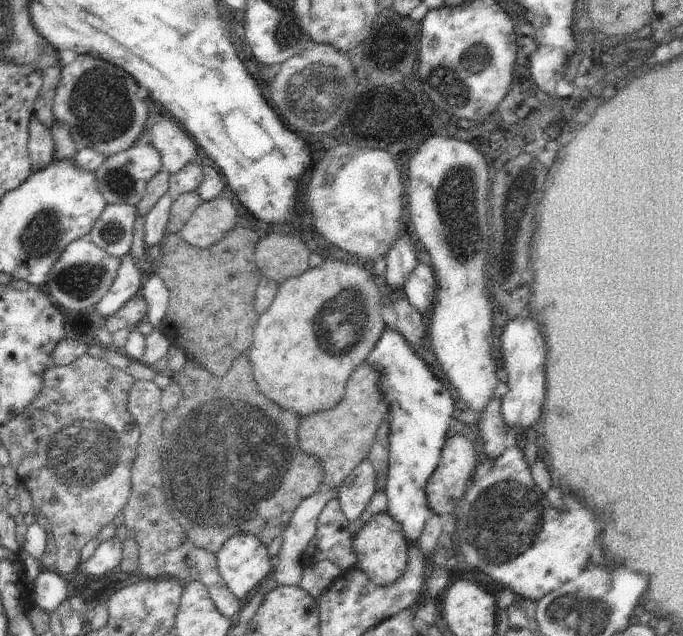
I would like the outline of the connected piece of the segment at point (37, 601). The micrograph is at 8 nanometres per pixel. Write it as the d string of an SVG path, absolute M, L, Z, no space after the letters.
M42 568L39 576L32 583L33 603L48 615L55 614L62 602L68 599L67 578L55 571Z

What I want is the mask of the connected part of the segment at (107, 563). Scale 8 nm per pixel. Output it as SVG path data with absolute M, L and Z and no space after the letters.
M115 535L106 542L101 542L94 554L78 566L77 572L100 577L119 566L122 556L123 542Z

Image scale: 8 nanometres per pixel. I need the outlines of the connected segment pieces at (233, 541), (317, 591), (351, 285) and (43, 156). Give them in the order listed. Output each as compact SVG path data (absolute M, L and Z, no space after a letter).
M232 535L215 554L220 576L226 586L241 602L246 602L246 596L265 582L269 582L273 570L273 560L268 556L267 546L254 535Z
M318 562L314 566L305 567L299 586L317 600L323 592L328 592L330 585L343 573L342 568L334 562Z
M341 261L322 262L300 276L288 278L278 287L270 308L260 316L258 326L253 330L249 351L258 390L280 408L303 418L334 408L344 398L350 375L368 358L387 326L380 316L380 304L384 301L386 299L374 282L374 272L368 266L363 268Z
M34 114L29 125L27 150L32 162L31 173L39 172L54 160L54 140L50 129L44 127Z

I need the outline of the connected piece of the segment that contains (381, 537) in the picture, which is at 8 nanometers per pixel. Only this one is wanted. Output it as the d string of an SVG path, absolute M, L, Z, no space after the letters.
M388 512L374 516L353 540L353 550L356 553L357 566L360 571L376 584L376 586L390 586L396 580L400 580L406 572L408 566L409 544L406 540L406 534L400 526L400 522L396 522L395 518Z

